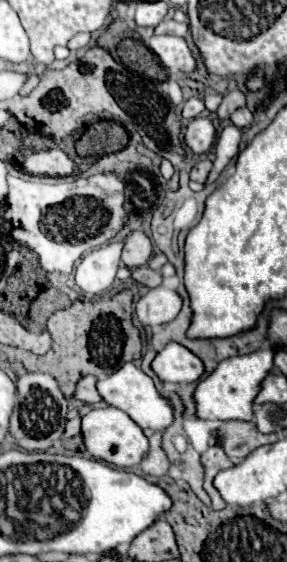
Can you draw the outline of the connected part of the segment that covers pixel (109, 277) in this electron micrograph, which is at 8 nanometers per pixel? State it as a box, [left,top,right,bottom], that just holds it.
[76,242,124,296]

